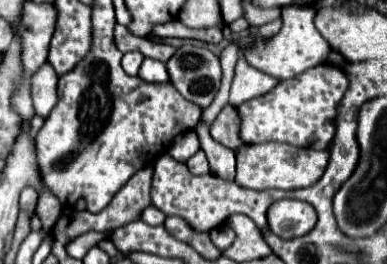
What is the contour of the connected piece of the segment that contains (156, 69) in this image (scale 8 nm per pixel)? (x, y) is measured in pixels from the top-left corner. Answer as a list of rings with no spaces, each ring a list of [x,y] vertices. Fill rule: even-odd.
[[[144,59],[142,67],[140,67],[140,73],[138,73],[144,81],[150,81],[150,83],[168,83],[168,71],[166,71],[166,65],[162,61],[152,61],[152,59]]]

